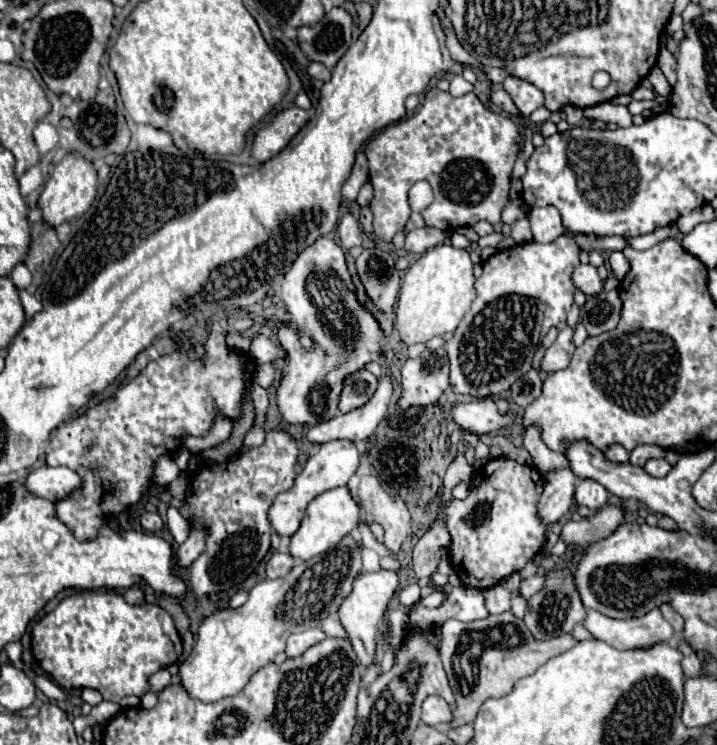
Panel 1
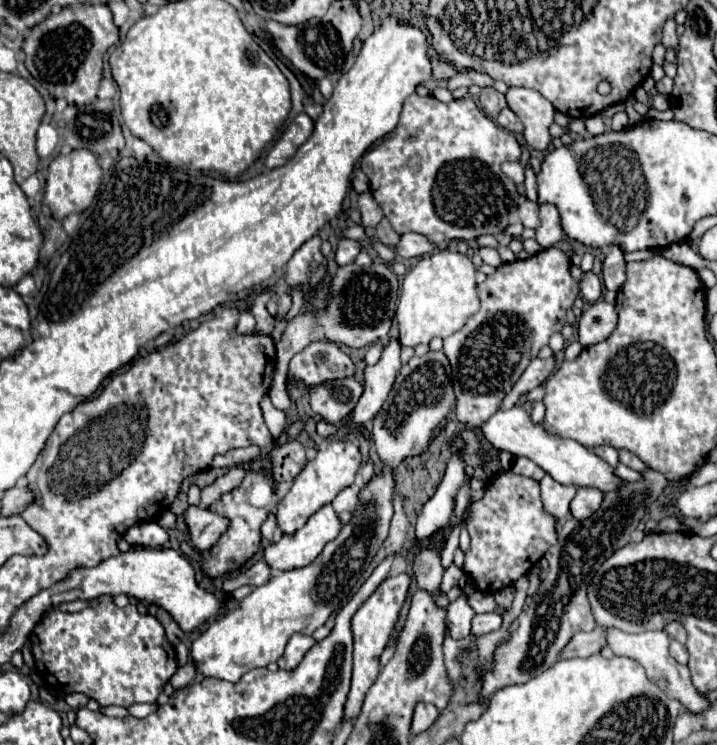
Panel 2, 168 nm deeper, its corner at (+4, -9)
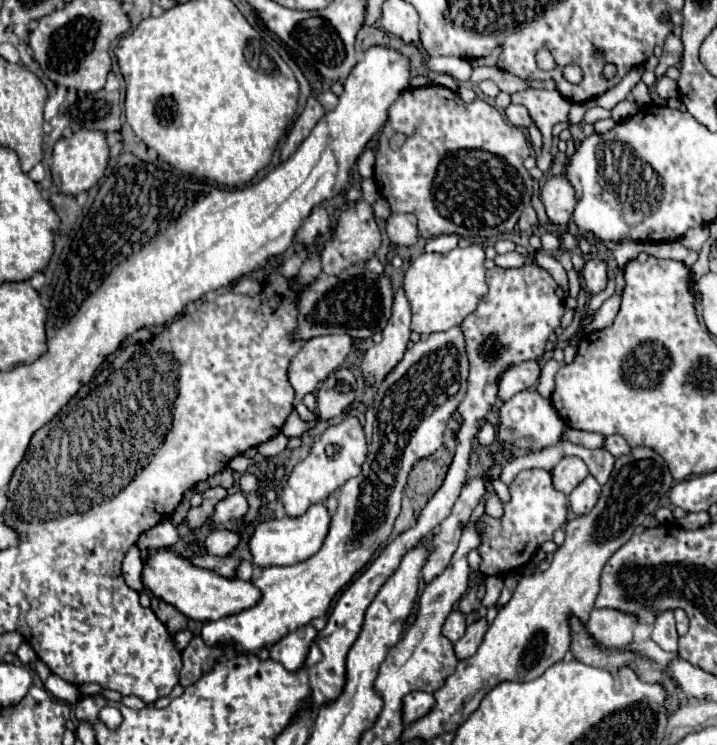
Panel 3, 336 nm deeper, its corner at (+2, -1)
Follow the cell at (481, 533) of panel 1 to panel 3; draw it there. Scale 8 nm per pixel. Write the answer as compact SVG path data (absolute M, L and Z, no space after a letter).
M522 470L512 484L510 502L504 502L504 516L492 518L482 514L482 532L486 532L486 540L478 546L478 554L482 556L480 572L484 576L504 576L528 564L532 556L538 552L540 544L552 540L554 532L566 522L566 496L552 486L552 476L546 470Z

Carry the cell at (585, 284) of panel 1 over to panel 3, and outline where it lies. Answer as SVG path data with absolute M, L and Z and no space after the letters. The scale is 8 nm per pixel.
M592 258L586 262L584 270L582 270L582 278L584 278L584 284L586 284L586 290L590 294L598 294L600 290L604 290L606 282L608 282L608 268L602 260L598 258Z

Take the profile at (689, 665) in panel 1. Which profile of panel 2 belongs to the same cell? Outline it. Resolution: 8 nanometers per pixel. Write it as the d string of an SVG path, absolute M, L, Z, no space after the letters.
M670 636L670 654L672 654L672 658L678 660L680 664L686 664L686 662L688 662L688 650L686 650L686 646L680 644L678 640L674 640L672 636Z

